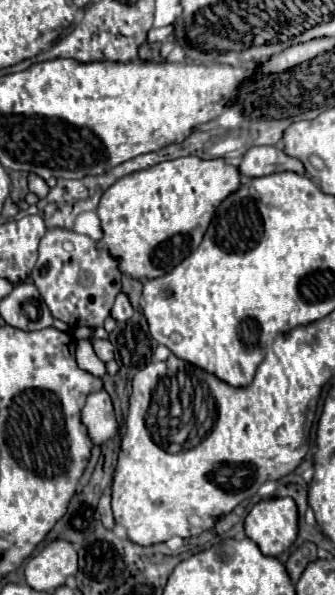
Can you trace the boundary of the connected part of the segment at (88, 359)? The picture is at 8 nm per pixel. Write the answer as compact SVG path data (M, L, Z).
M77 340L75 356L77 356L77 364L81 364L93 376L101 378L105 374L105 364L97 358L97 354L93 352L93 346L91 346L89 340Z

